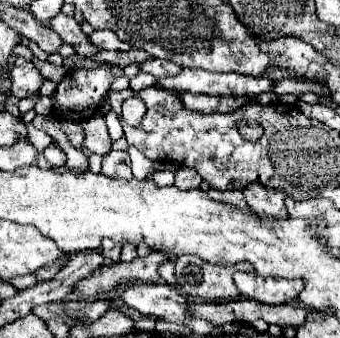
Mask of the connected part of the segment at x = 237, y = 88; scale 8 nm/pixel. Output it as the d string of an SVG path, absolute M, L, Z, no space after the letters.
M182 69L176 77L156 79L156 87L178 93L208 93L208 95L260 95L272 89L272 79L246 77L240 73L210 73L204 69Z

